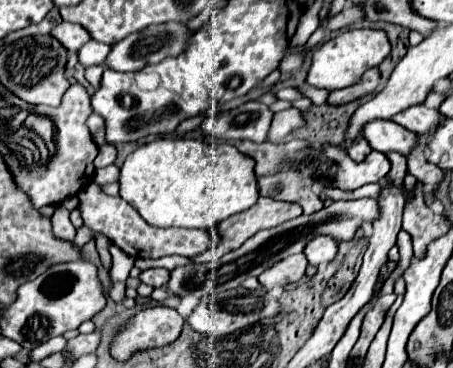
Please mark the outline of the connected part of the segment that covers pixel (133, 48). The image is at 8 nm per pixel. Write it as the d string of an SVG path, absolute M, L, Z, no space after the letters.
M162 23L162 25L154 25L154 27L146 27L144 31L138 31L122 41L118 41L108 59L104 61L106 67L114 69L114 71L140 71L142 67L146 67L148 63L160 63L166 57L178 57L180 51L184 51L188 47L188 41L194 33L190 31L190 27L186 23Z

